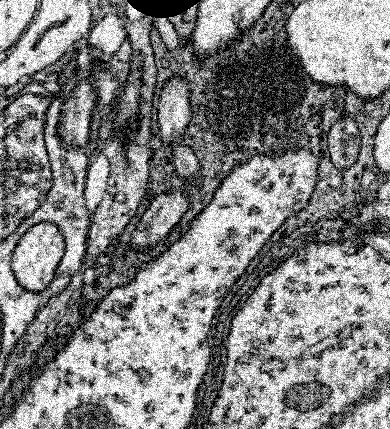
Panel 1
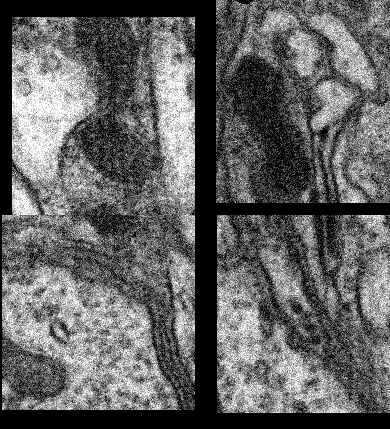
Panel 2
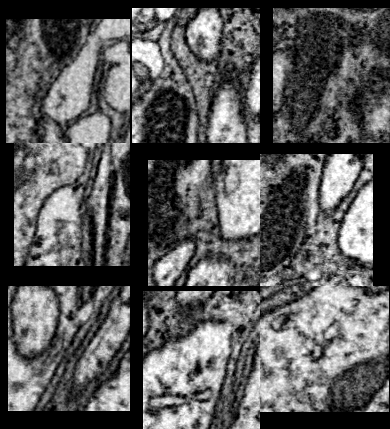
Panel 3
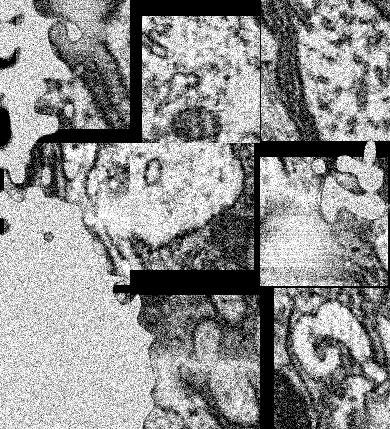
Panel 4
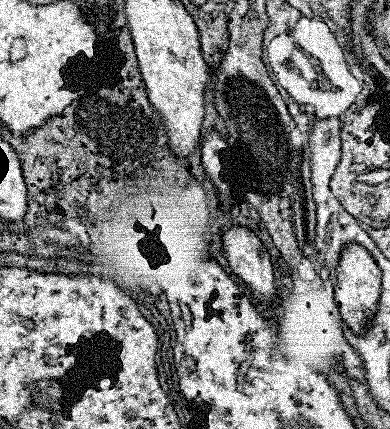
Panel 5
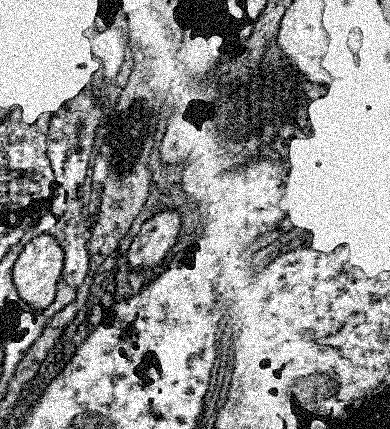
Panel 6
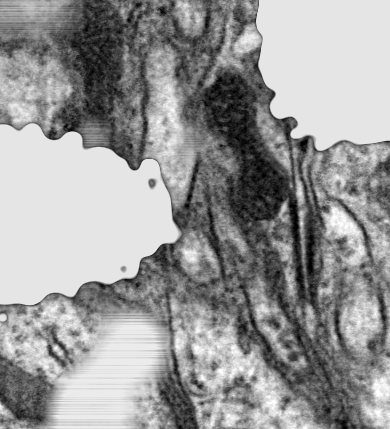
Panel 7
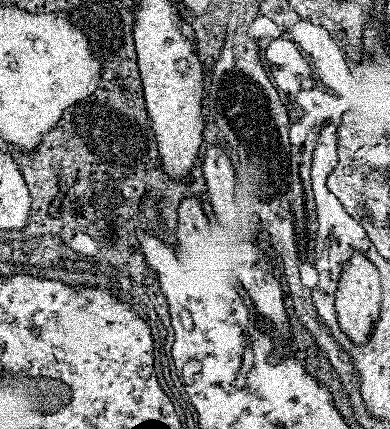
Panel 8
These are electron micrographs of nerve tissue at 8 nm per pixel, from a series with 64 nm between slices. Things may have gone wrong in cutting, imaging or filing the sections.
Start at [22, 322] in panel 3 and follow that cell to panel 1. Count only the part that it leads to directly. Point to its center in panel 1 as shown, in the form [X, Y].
[36, 259]

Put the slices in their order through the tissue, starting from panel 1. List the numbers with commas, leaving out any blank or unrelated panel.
1, 6, 4, 5, 8, 2, 7, 3

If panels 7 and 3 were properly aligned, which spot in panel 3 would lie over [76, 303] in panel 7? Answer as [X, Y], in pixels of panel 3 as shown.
[311, 286]

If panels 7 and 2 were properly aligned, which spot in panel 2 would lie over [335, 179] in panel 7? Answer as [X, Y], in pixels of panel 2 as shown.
[356, 167]

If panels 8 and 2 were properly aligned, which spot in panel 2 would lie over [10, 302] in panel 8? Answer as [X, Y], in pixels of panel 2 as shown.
[11, 282]

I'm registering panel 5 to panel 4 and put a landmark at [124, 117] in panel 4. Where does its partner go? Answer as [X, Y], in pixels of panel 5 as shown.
[379, 418]

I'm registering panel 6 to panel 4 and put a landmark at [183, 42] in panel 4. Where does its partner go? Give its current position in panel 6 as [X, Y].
[336, 306]

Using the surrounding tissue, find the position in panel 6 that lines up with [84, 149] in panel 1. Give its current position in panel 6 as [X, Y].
[86, 156]

